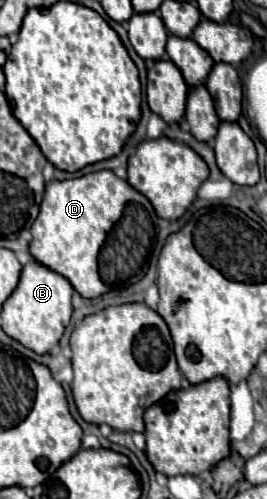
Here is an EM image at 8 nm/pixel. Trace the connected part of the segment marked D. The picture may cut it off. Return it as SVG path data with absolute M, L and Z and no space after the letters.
M111 170L91 172L71 180L47 182L41 212L31 226L31 256L47 268L65 276L81 296L95 298L105 294L109 288L99 278L97 256L107 232L121 218L127 202L141 202L139 204L156 222L158 216L147 198L139 194L127 180L115 176Z

